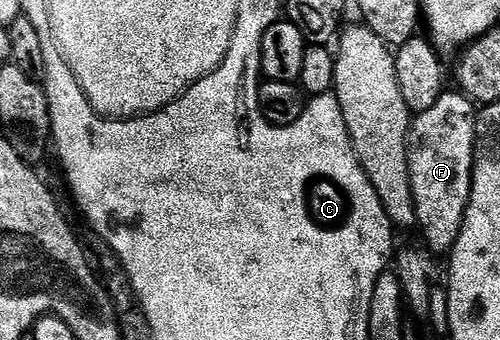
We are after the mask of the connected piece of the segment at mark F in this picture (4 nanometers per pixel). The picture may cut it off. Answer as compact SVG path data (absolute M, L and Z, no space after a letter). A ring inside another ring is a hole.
M446 92L430 108L430 112L422 112L411 119L408 131L408 163L412 177L412 195L416 205L416 226L424 237L424 242L432 250L451 251L458 240L458 232L462 232L464 213L472 191L472 165L476 159L476 120L477 107L471 98L463 93Z

